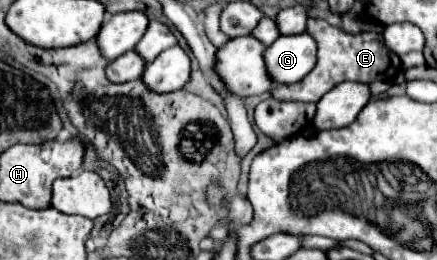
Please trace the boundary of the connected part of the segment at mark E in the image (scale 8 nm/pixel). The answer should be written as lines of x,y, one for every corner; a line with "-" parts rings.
309,18
307,20
307,32
317,42
317,64
315,68
297,84
293,86
277,86
271,90
271,94
279,100
301,100
301,102
319,102
319,98
331,90
331,86
339,82
375,82
385,80
387,70
399,70
401,60
399,56
391,54
391,50
385,48
381,32
361,32
361,34
349,34
341,28
335,28
327,24
321,18

